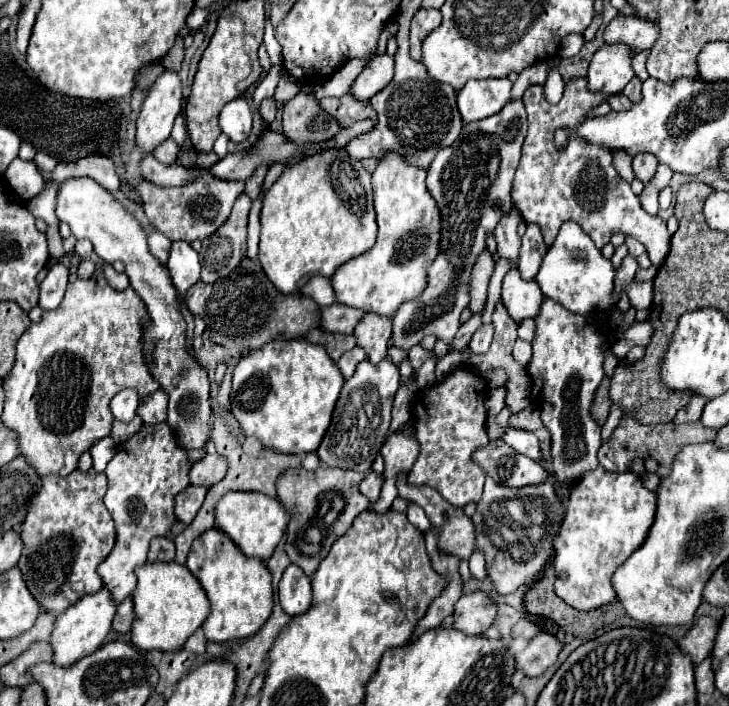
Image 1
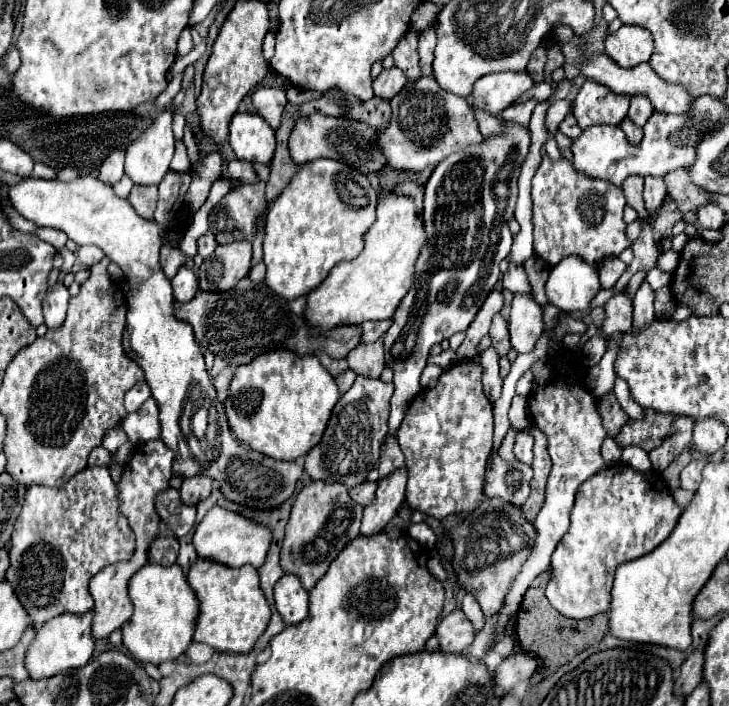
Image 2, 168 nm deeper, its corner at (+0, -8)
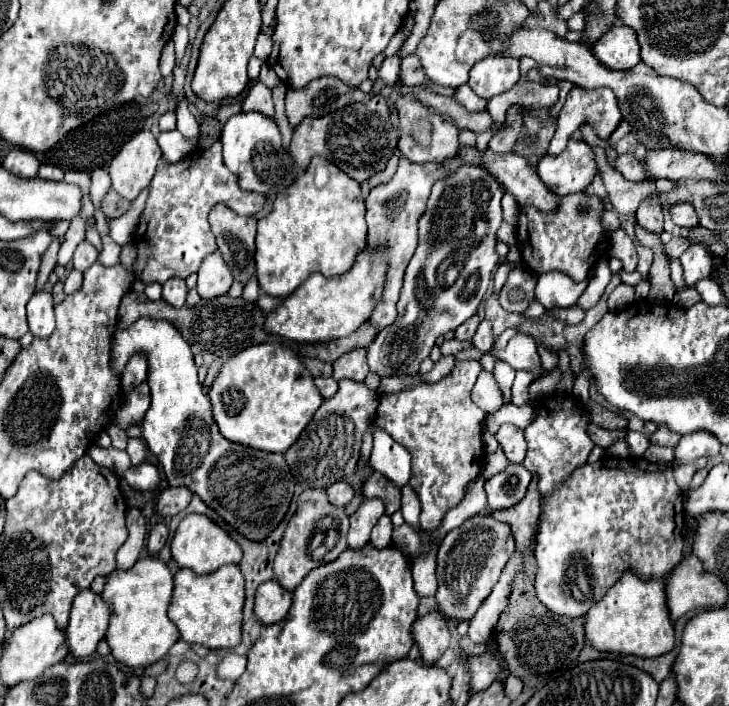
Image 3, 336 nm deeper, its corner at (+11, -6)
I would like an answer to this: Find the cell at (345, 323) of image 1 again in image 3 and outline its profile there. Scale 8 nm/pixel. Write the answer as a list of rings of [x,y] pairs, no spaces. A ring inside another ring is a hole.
[[[400,157],[398,163],[398,171],[396,175],[388,181],[382,183],[378,187],[374,187],[370,191],[370,195],[366,197],[366,221],[368,221],[368,245],[370,249],[378,249],[378,247],[386,247],[388,249],[388,271],[386,271],[386,285],[382,291],[382,297],[370,317],[372,325],[384,329],[388,325],[394,323],[398,311],[396,311],[396,301],[400,297],[400,289],[402,289],[402,279],[404,279],[404,271],[416,251],[416,243],[418,243],[418,219],[420,215],[424,215],[426,211],[426,203],[428,203],[428,195],[432,191],[432,183],[446,179],[450,175],[448,169],[444,169],[442,165],[434,165],[434,163],[424,163],[424,165],[416,165],[410,163],[408,159]]]

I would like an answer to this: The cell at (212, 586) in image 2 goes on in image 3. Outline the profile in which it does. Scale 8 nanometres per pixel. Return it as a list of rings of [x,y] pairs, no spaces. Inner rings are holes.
[[[224,565],[208,575],[196,575],[192,569],[178,569],[174,575],[174,593],[168,607],[168,617],[178,627],[180,637],[208,649],[232,649],[242,637],[242,607],[244,607],[244,577],[238,565]]]

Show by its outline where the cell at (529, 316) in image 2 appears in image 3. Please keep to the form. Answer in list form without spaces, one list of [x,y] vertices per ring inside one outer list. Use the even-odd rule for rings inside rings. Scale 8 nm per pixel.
[[[516,333],[510,341],[506,349],[492,353],[496,359],[502,359],[506,363],[510,363],[514,369],[520,371],[530,371],[536,377],[542,375],[544,367],[538,355],[538,347],[536,341],[530,335],[524,333]]]

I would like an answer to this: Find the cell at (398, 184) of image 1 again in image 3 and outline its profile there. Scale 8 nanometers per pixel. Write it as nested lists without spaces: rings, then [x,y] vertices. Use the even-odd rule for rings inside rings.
[[[368,247],[358,255],[354,267],[338,277],[312,275],[292,295],[284,297],[280,305],[268,313],[264,329],[280,335],[288,343],[324,343],[352,335],[366,323],[382,295],[386,275],[386,251],[370,253]]]

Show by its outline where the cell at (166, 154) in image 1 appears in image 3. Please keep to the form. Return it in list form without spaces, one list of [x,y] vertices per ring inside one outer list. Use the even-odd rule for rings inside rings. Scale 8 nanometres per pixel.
[[[168,131],[168,133],[158,135],[158,145],[160,145],[162,157],[166,161],[178,163],[198,147],[198,137],[196,139],[186,139],[180,131]]]

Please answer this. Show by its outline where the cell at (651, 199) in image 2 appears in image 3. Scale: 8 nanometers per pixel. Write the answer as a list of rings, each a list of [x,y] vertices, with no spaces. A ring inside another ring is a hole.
[[[654,195],[646,197],[646,199],[640,203],[640,207],[638,207],[638,211],[636,211],[636,219],[638,219],[638,225],[640,225],[642,229],[660,235],[660,233],[664,231],[664,215],[662,215],[660,207],[654,205],[652,199],[654,199]]]

